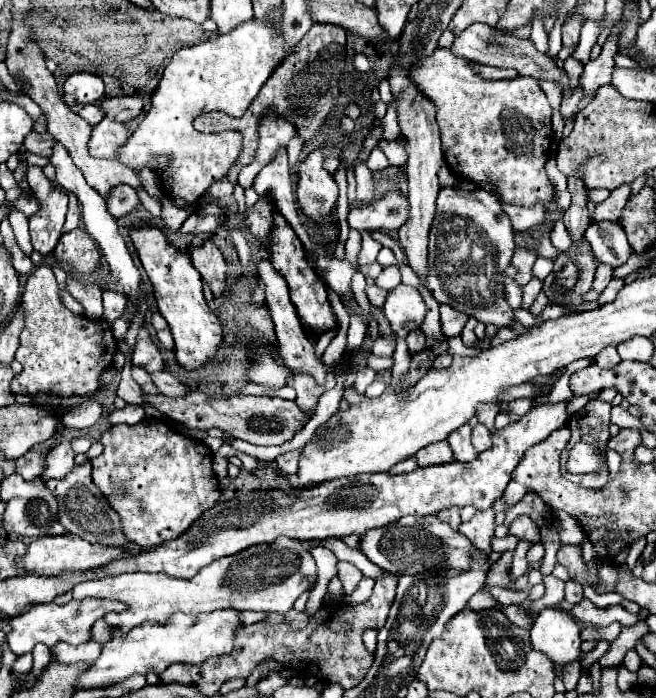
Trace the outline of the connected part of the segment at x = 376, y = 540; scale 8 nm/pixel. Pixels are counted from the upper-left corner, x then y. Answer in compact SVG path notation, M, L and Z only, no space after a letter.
M412 517L398 519L398 523L390 523L390 527L380 527L378 531L368 531L360 537L360 551L376 563L380 569L402 575L402 573L420 573L424 569L434 567L436 563L450 563L456 569L468 569L470 549L474 545L458 531L452 531L448 523L438 517Z

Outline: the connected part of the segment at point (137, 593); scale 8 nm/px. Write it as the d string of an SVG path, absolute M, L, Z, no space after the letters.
M282 537L274 539L274 543L254 545L238 555L222 557L200 569L192 579L172 579L162 573L122 573L116 577L78 583L72 593L74 599L98 597L124 601L128 609L124 613L110 613L104 621L128 631L144 621L166 621L174 611L198 615L232 607L238 611L286 613L302 593L314 589L316 581L318 573L310 549L306 549L306 545L298 539Z

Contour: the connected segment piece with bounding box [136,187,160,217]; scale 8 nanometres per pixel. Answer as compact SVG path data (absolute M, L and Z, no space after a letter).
M136 187L136 191L138 191L138 195L140 195L140 203L154 215L154 217L160 217L160 207L158 207L158 201L156 199L152 199L142 187Z

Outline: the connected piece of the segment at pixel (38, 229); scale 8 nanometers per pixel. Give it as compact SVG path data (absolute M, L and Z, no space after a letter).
M40 167L28 169L28 183L34 189L34 197L40 203L40 211L30 217L30 237L32 247L48 255L54 251L58 239L62 237L62 225L68 209L68 195L62 189L56 189Z

